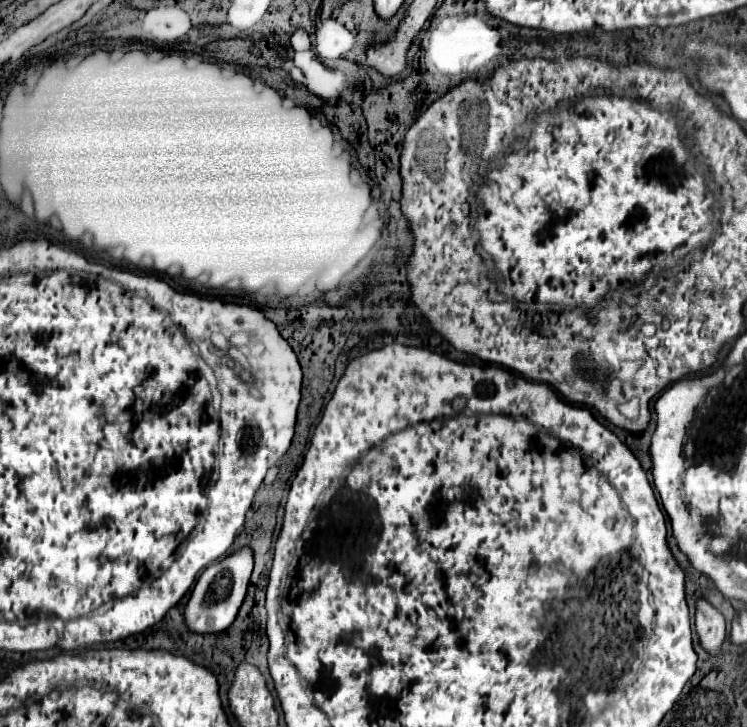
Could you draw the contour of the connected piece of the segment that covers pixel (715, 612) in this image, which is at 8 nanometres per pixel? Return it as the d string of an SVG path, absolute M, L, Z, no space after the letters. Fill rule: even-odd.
M699 597L695 601L695 625L699 633L701 645L709 653L719 653L721 643L725 639L725 619L717 607L713 607L707 599Z

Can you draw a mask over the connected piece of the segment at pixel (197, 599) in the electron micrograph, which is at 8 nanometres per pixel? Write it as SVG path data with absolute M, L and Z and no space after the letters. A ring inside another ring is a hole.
M241 547L239 551L227 555L221 561L211 563L201 577L197 579L191 599L185 607L185 623L195 633L221 633L225 631L237 617L237 611L245 599L251 571L253 571L253 549Z

